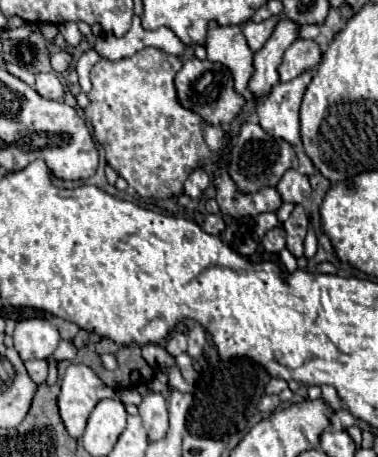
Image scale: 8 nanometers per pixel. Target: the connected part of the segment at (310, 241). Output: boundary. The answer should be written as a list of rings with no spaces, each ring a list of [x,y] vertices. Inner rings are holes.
[[[311,222],[308,227],[308,232],[304,240],[304,256],[307,259],[312,258],[318,249],[318,240],[312,229]]]

